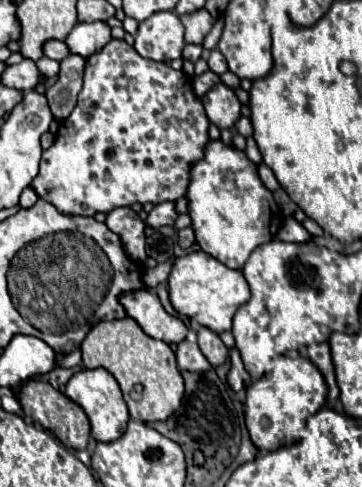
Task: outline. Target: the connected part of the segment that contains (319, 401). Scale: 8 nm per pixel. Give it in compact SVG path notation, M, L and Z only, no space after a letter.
M276 356L264 376L246 390L246 428L258 450L278 450L308 436L308 420L325 406L328 388L320 370L304 356Z

